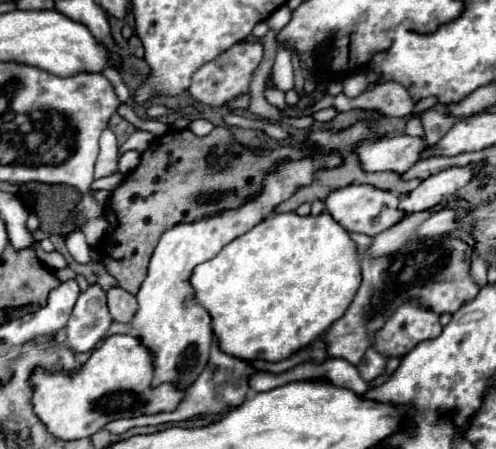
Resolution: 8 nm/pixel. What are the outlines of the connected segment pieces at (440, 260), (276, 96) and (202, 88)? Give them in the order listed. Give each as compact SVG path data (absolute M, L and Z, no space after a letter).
M437 236L409 242L401 250L375 260L367 256L361 260L363 282L355 294L355 300L351 302L347 312L323 334L329 358L343 358L351 364L359 364L365 350L373 344L375 330L379 330L385 324L387 316L391 316L391 312L407 300L419 300L423 306L431 308L437 314L453 314L477 296L479 286L469 276L465 242L451 236Z
M265 88L265 98L267 98L267 102L271 102L273 106L277 106L279 110L281 110L281 108L283 108L283 110L289 108L289 104L285 102L285 92L281 92L281 90L277 90L277 88Z
M245 40L235 42L229 50L219 54L215 60L203 64L191 76L191 86L189 86L191 98L195 98L201 104L213 106L213 108L227 106L231 100L235 100L243 94L249 94L249 84L251 84L253 72L257 70L261 60L263 60L263 44L261 42L245 42Z

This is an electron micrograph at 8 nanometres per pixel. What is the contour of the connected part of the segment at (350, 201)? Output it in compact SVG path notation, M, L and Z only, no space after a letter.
M347 186L347 188L331 190L323 198L323 204L325 204L325 212L331 214L333 220L337 224L341 224L345 230L361 232L367 236L375 236L375 234L391 228L393 224L397 224L401 218L405 218L405 212L397 210L399 196L385 192L385 190L367 188L367 186Z

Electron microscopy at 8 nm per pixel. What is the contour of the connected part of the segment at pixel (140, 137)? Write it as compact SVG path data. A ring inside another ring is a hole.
M136 130L120 147L118 158L126 151L135 149L135 146L137 146L137 151L142 154L145 152L145 150L147 150L147 148L149 148L153 140L154 137L151 133L147 131Z

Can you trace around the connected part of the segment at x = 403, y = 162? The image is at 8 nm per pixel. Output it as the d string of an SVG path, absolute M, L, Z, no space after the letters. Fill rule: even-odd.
M393 136L377 138L355 146L353 154L359 158L359 164L365 172L405 172L419 160L419 152L425 148L423 138L413 136Z

